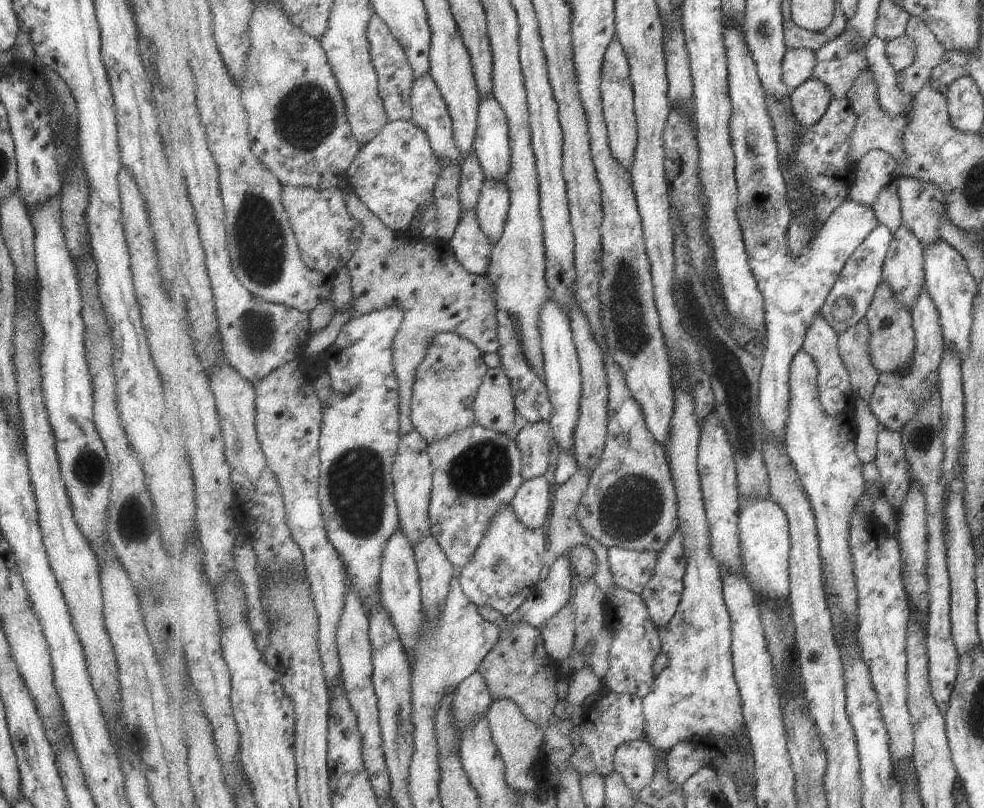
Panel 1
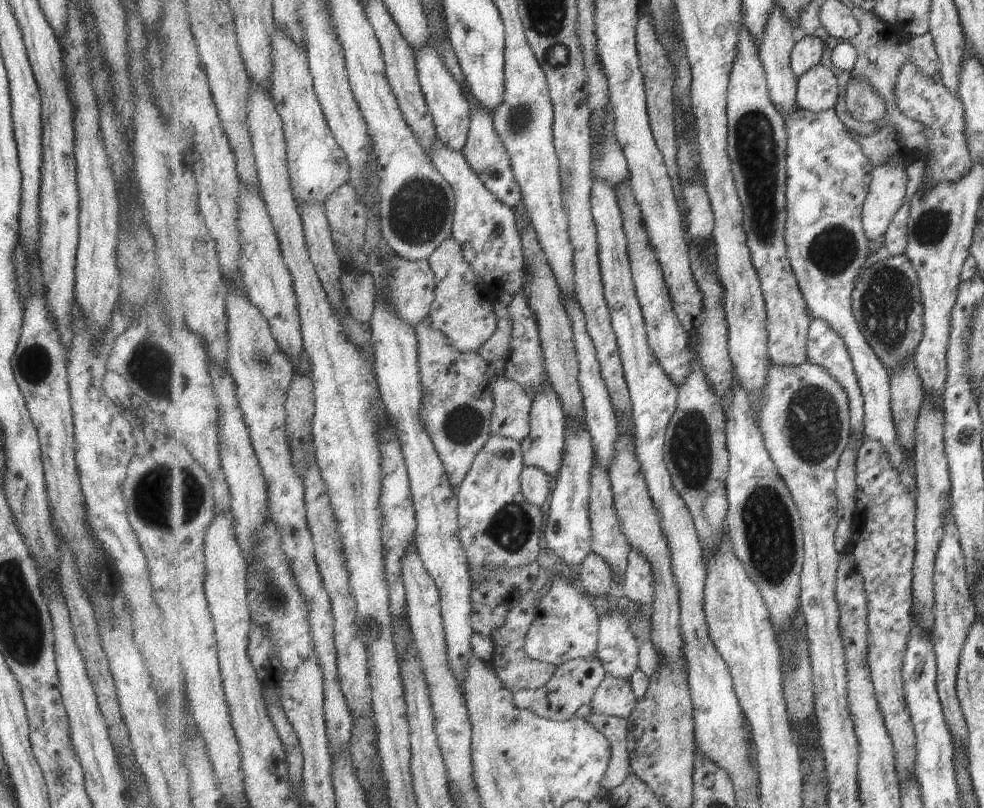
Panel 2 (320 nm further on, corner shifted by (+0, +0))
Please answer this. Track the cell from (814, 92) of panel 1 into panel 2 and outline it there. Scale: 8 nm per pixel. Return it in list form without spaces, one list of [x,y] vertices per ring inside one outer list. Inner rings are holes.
[[[823,64],[814,66],[799,77],[798,105],[801,109],[818,114],[835,109],[839,93],[837,75]]]

